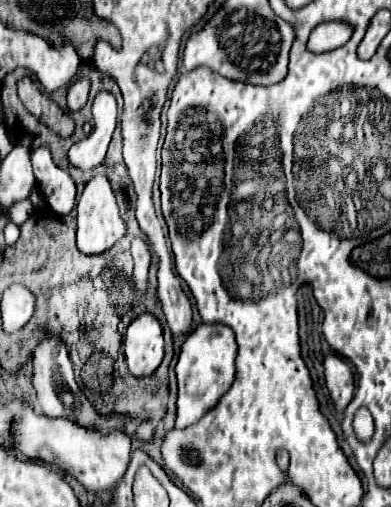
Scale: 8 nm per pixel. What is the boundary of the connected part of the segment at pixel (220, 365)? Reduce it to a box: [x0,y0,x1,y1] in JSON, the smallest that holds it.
[177,325,237,429]

